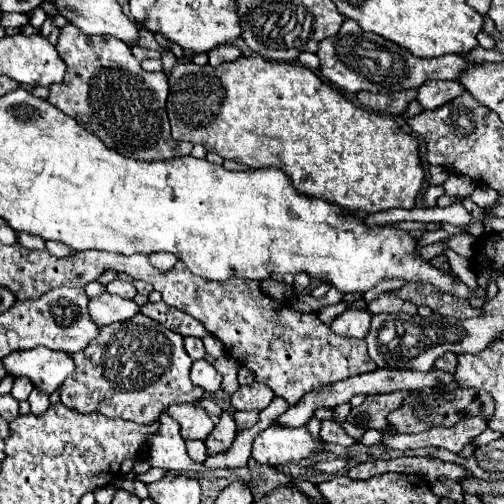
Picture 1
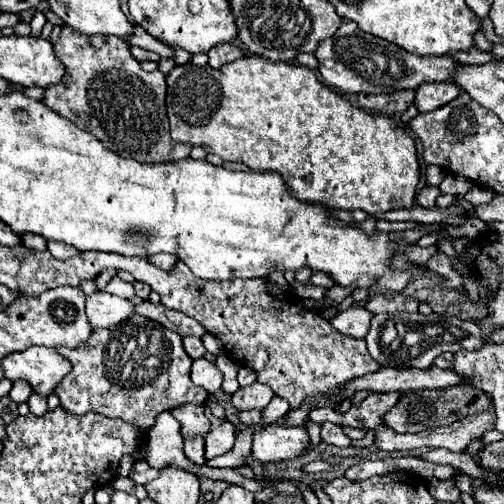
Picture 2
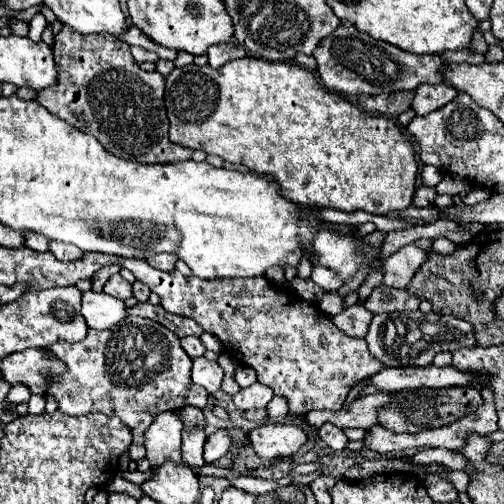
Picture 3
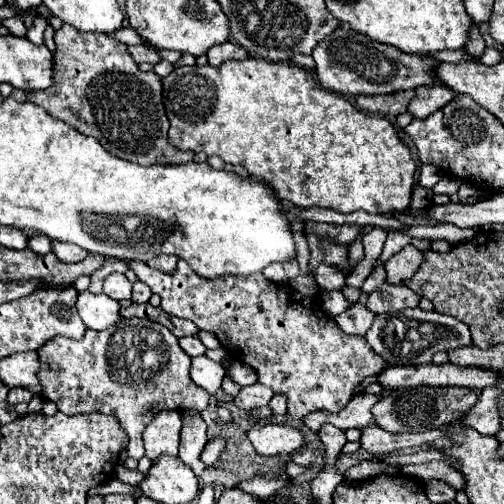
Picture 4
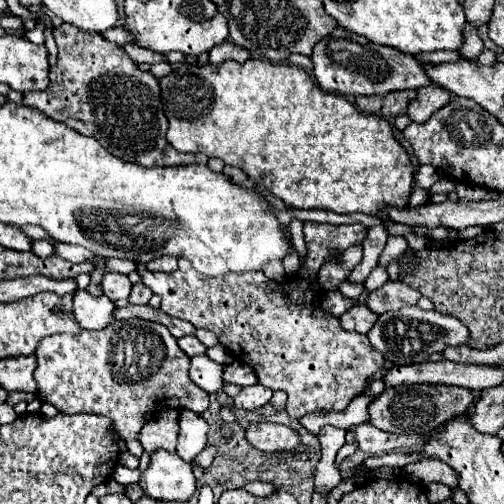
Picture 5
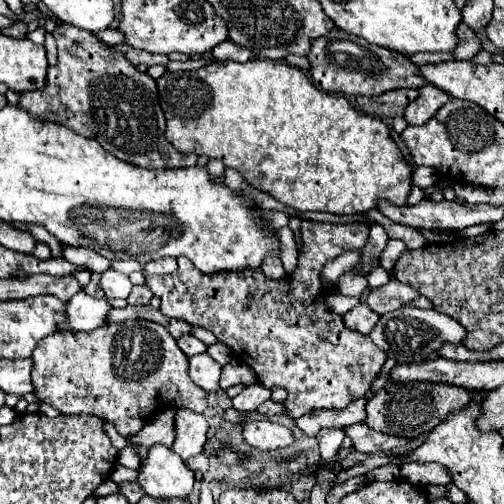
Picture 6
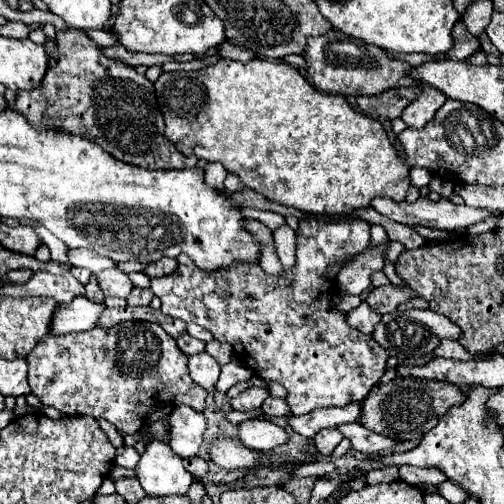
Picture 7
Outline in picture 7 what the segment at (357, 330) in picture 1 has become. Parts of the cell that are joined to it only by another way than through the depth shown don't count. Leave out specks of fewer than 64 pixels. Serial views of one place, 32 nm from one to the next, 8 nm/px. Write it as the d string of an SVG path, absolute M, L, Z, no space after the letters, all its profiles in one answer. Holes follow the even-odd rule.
M362 302L358 308L354 308L346 314L346 322L348 322L348 326L360 330L362 334L370 334L374 330L374 326L380 322L380 314L376 314L366 302Z

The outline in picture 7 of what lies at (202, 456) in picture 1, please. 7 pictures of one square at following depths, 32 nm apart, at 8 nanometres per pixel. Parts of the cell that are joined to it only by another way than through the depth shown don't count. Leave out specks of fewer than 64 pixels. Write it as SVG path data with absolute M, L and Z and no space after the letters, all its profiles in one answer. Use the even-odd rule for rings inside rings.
M176 406L170 416L170 448L180 458L196 456L204 442L204 430L206 418L200 412L188 406Z

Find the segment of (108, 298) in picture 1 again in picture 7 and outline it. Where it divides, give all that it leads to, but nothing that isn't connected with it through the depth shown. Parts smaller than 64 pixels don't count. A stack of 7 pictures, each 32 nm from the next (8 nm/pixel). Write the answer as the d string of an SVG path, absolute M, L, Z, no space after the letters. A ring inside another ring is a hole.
M78 296L54 314L50 334L68 334L68 332L86 332L96 328L100 316L104 314L104 302L92 302L86 296Z

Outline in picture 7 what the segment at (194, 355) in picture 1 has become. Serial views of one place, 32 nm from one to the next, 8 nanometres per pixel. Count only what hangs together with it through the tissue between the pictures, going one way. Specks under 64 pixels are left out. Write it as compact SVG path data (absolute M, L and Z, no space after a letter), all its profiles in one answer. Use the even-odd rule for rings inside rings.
M182 334L182 336L178 336L178 338L176 338L176 344L178 344L178 348L180 348L186 356L200 354L200 352L204 352L204 348L206 348L204 342L192 338L190 334Z

